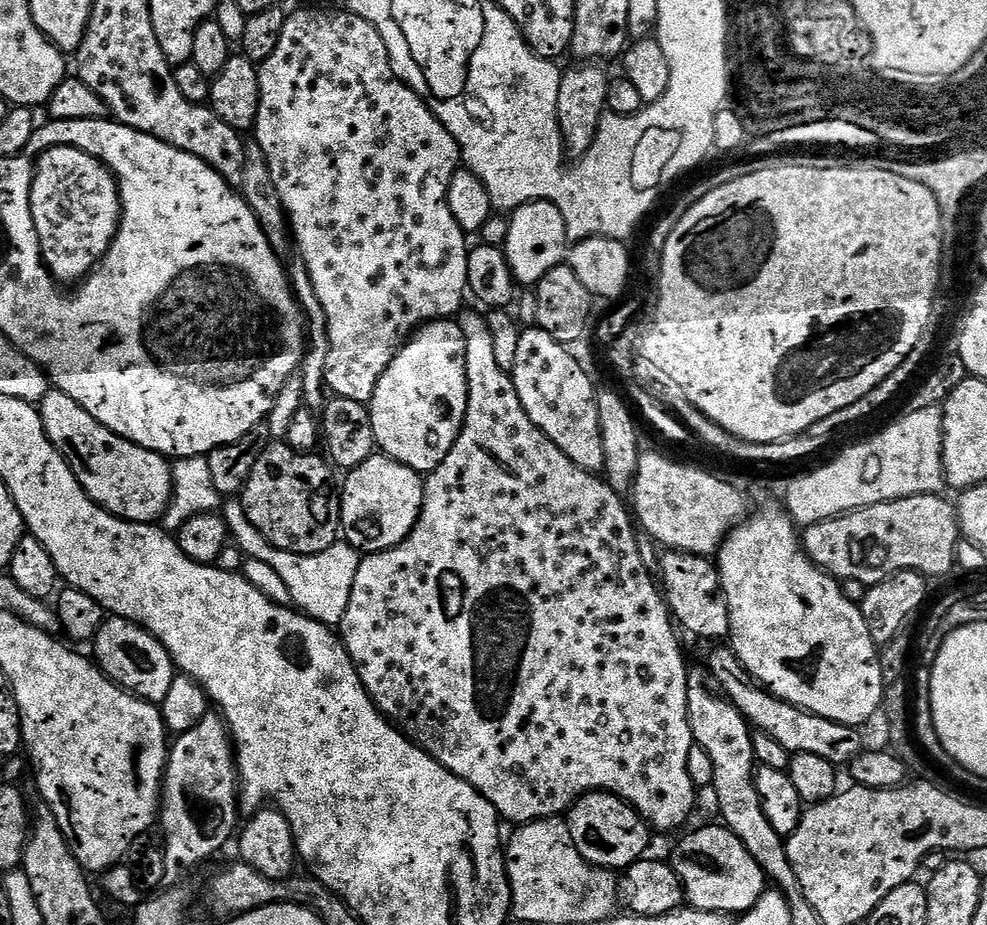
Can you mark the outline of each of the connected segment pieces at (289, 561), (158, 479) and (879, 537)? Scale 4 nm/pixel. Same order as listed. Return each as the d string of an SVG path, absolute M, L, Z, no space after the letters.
M236 498L223 501L222 515L234 544L244 551L245 557L266 562L286 582L291 603L299 611L312 620L329 626L339 626L346 614L346 606L350 606L350 590L354 590L354 577L358 575L361 553L346 542L331 544L318 554L294 554L278 550L253 526L250 518L246 518L243 503Z
M49 390L38 407L50 442L60 451L90 499L113 516L135 524L156 524L163 517L172 500L169 457L114 434L114 430L86 414L65 392Z
M929 494L927 496L907 496L901 500L891 500L885 504L875 504L865 508L857 508L855 512L846 512L842 516L835 516L829 520L823 520L817 524L807 525L802 532L802 543L804 552L809 560L813 560L818 567L827 572L829 576L835 576L837 580L857 580L865 586L871 586L882 582L889 574L894 572L919 572L925 578L932 576L944 576L948 571L953 571L956 563L956 544L962 538L960 534L960 523L956 521L956 505L951 499L943 500L945 497L940 494Z

